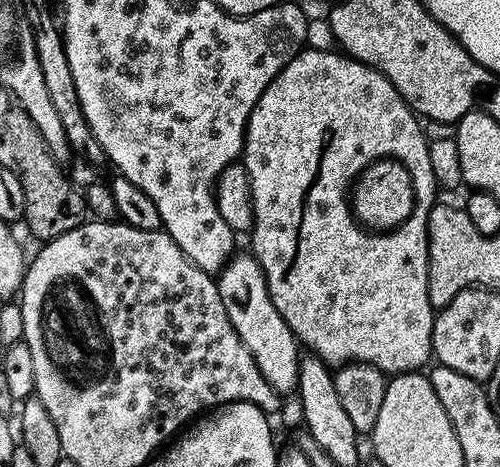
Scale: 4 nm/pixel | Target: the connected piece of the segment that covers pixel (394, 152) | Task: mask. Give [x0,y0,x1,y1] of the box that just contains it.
[242,48,438,374]

